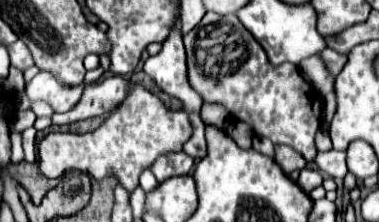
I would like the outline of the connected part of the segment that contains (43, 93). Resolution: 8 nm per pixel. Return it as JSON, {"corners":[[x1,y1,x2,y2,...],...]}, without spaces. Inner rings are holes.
{"corners":[[38,72,26,86,26,94,30,100,46,100,54,112,68,112,80,102,84,88,86,84,66,86,60,84,50,72]]}

